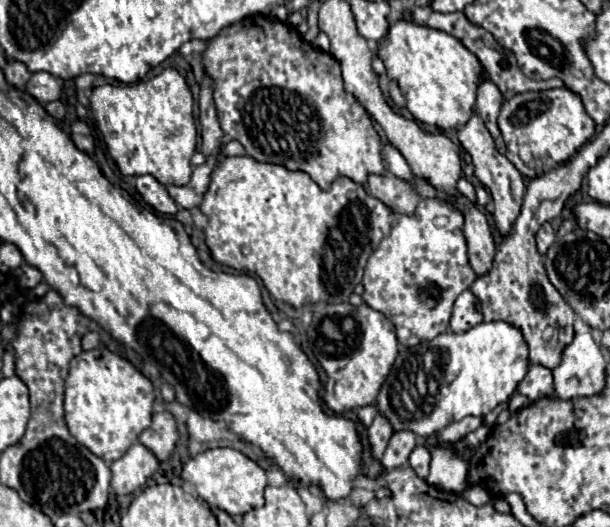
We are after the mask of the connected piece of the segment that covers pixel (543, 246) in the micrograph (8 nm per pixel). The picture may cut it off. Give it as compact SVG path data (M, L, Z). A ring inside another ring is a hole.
M550 223L541 226L538 234L536 234L536 242L538 242L538 250L544 254L556 240L556 232Z

